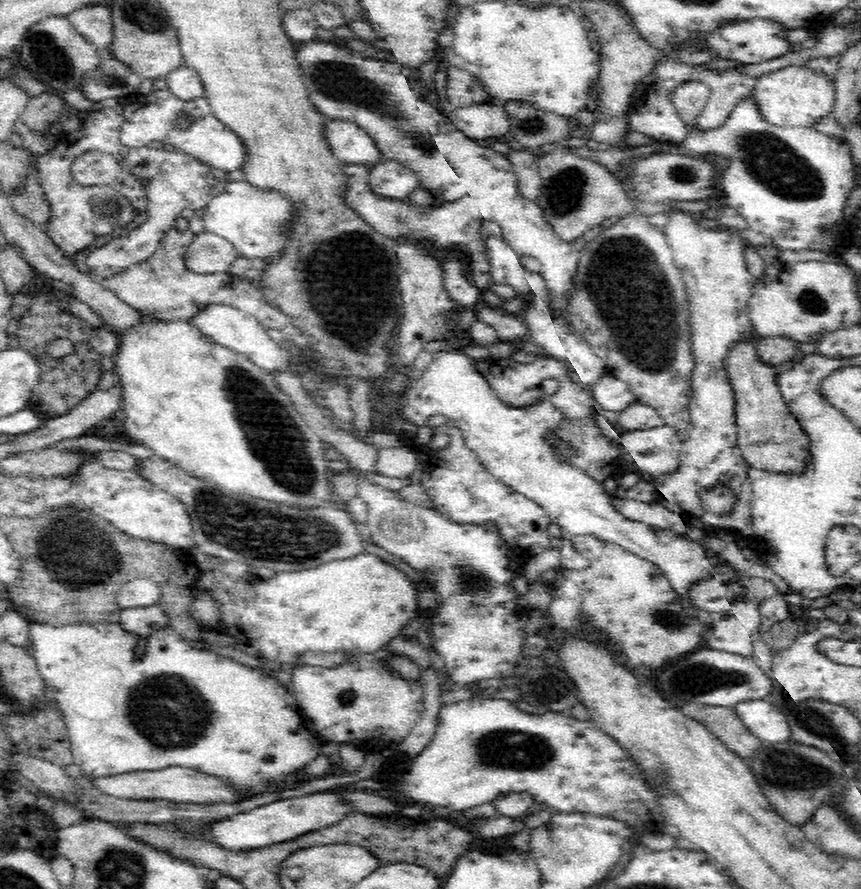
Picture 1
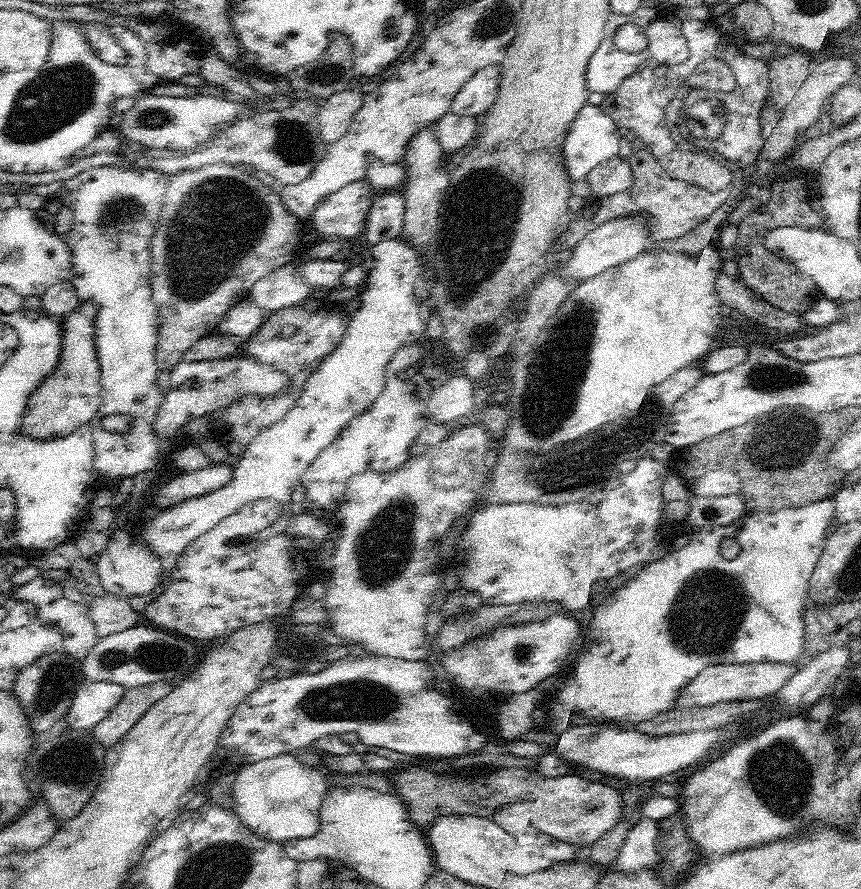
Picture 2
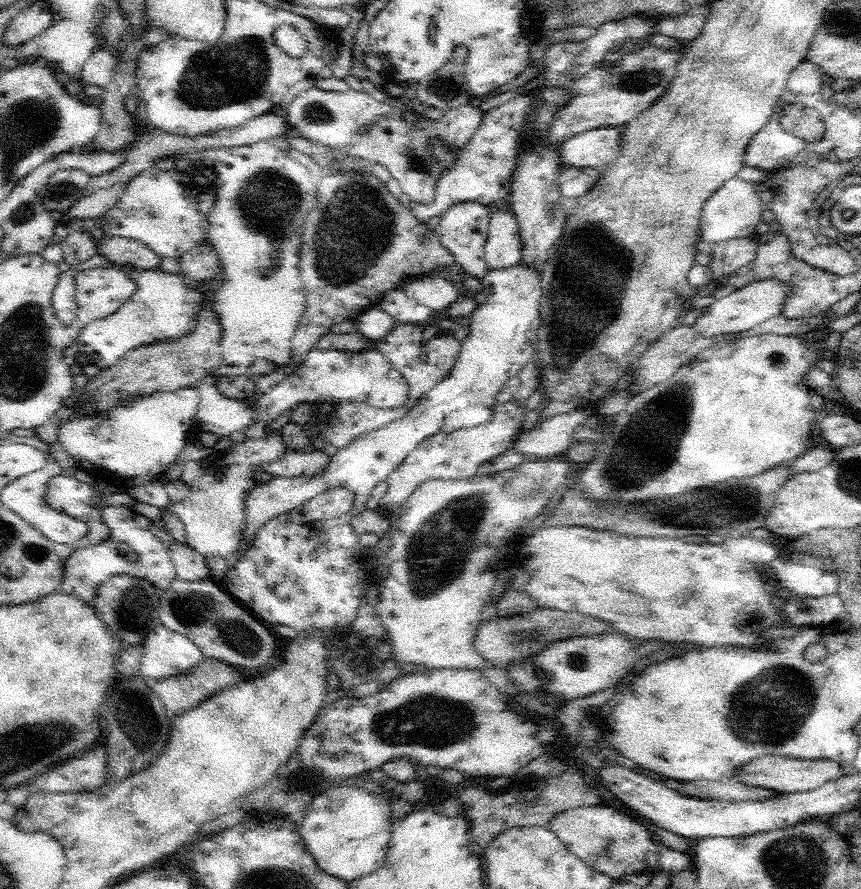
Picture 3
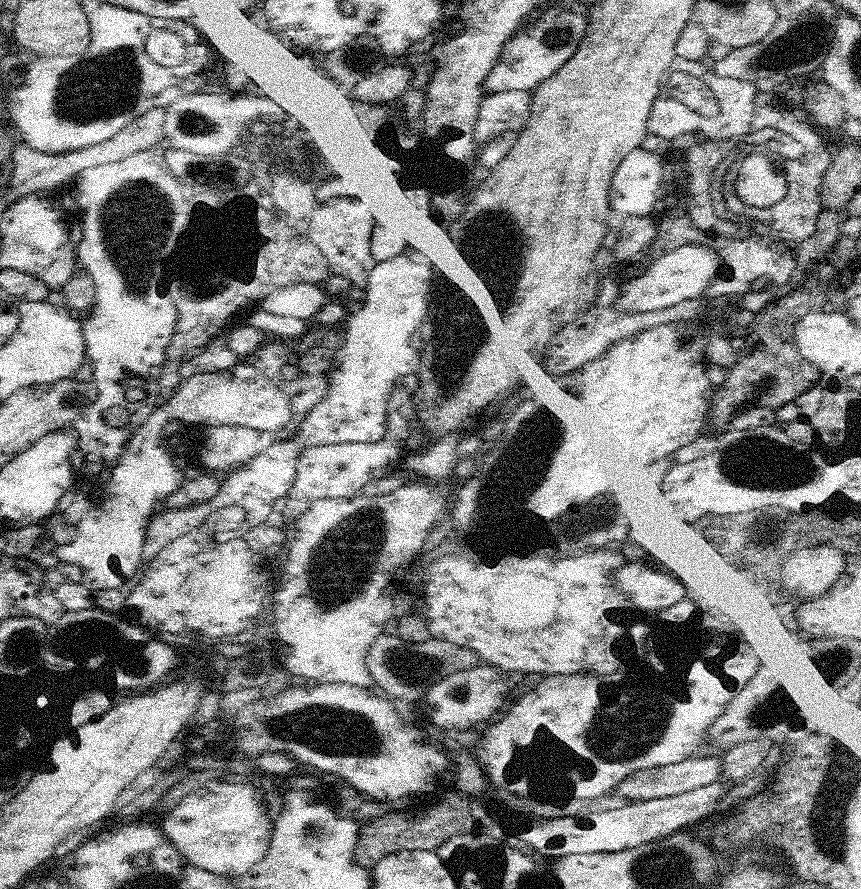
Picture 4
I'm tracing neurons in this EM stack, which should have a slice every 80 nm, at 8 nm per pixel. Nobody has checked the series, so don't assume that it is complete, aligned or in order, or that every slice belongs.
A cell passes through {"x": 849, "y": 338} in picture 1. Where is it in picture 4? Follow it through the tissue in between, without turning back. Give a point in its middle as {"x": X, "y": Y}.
{"x": 23, "y": 286}

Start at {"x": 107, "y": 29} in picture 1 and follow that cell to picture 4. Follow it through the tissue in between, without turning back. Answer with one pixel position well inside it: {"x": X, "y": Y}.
{"x": 791, "y": 1}

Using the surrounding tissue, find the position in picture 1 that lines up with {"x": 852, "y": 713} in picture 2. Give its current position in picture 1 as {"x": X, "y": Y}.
{"x": 41, "y": 823}

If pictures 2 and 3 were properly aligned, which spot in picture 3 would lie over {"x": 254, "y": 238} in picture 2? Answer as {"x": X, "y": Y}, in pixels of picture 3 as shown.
{"x": 386, "y": 242}

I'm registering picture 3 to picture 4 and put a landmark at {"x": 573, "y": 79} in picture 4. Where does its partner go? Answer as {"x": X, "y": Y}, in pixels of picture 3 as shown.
{"x": 668, "y": 117}

